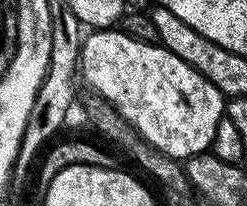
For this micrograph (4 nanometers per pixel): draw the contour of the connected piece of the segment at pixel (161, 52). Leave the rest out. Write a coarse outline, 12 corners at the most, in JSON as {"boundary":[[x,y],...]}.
{"boundary":[[82,41],[81,76],[146,143],[211,147],[223,93],[162,44]]}

